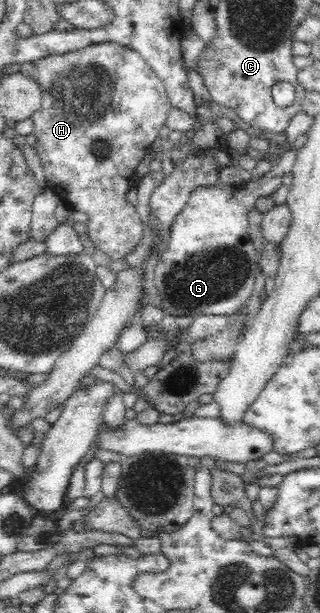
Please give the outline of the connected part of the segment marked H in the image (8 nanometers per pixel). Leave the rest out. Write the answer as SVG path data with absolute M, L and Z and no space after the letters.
M101 42L66 54L44 56L36 60L34 66L36 81L39 83L41 90L43 90L43 101L41 108L33 114L31 120L34 126L33 133L35 133L38 138L35 146L44 168L47 188L54 190L59 195L61 203L68 206L73 211L80 210L89 215L86 225L88 227L88 236L96 245L95 250L105 252L113 261L121 260L121 257L125 257L129 252L133 251L144 235L139 213L137 213L135 207L127 201L125 194L129 192L132 186L132 180L136 177L135 172L137 166L141 164L141 160L145 158L145 155L151 152L153 140L155 140L156 136L164 134L166 131L166 116L169 110L173 108L169 100L169 95L167 95L167 89L164 87L163 81L157 76L157 73L153 71L149 63L145 62L145 59L141 57L141 54L137 52L137 50L126 48L117 42Z

